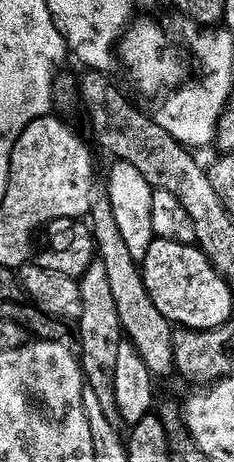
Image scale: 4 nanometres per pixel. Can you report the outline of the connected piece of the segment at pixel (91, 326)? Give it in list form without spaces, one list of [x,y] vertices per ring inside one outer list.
[[[93,260],[86,272],[82,272],[79,278],[80,287],[78,296],[82,296],[82,312],[74,326],[74,333],[78,339],[78,361],[80,363],[80,373],[86,379],[86,385],[93,390],[98,399],[98,404],[102,404],[102,412],[106,412],[106,420],[114,427],[121,425],[118,416],[118,408],[114,404],[114,363],[118,357],[118,344],[122,341],[122,331],[118,320],[118,308],[114,308],[114,296],[110,289],[110,279],[106,277],[106,264],[99,260]]]

